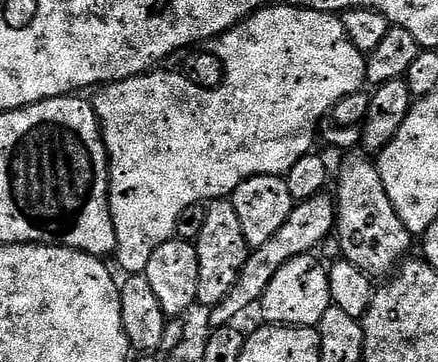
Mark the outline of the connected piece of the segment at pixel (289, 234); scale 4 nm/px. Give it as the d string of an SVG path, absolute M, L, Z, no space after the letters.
M322 192L305 202L296 203L291 216L287 216L287 224L283 224L283 228L279 228L279 232L275 232L275 236L267 240L267 244L256 247L250 253L249 259L243 264L243 272L239 272L239 280L235 280L235 288L227 292L227 296L218 306L212 307L213 328L236 323L238 321L236 318L244 310L249 310L252 306L254 309L260 303L267 284L271 284L275 272L279 272L279 268L283 268L287 260L316 251L316 246L321 242L321 226L332 227L335 222L335 202L330 195L329 198L327 195L328 193Z

